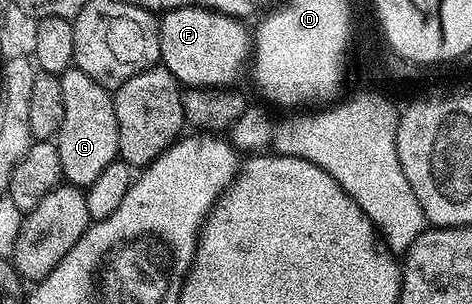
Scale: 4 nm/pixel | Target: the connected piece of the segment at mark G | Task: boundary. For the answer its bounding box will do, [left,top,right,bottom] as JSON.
[57,68,119,188]

